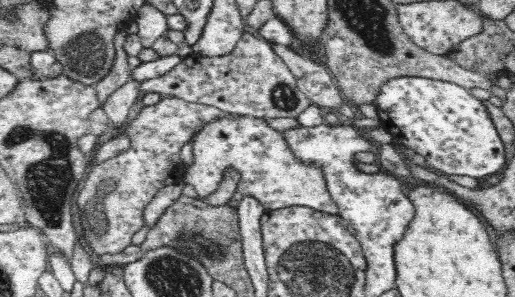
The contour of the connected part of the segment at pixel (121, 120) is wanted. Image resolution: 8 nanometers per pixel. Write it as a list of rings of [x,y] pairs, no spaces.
[[[131,77],[127,83],[115,89],[102,104],[107,118],[111,119],[115,126],[121,130],[130,121],[127,119],[129,117],[129,109],[131,109],[131,105],[137,101],[137,96],[141,93],[140,85],[141,81]]]

